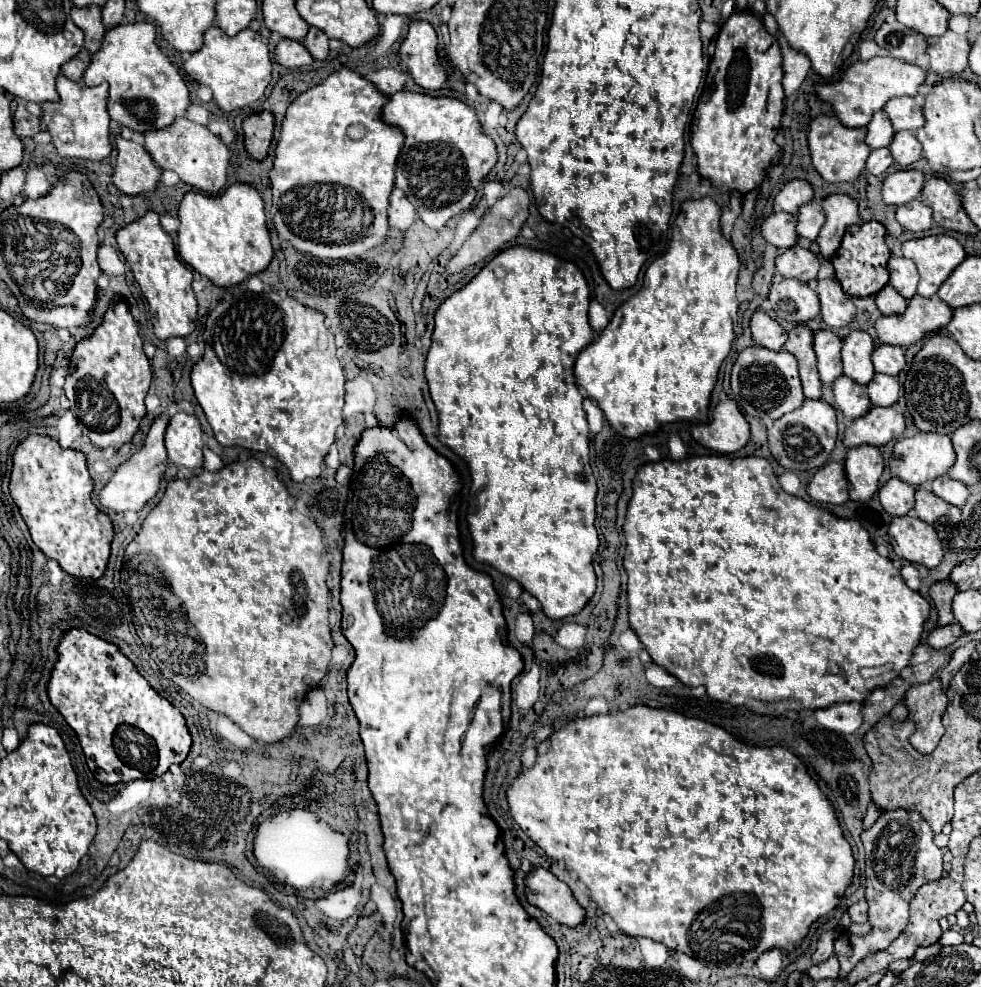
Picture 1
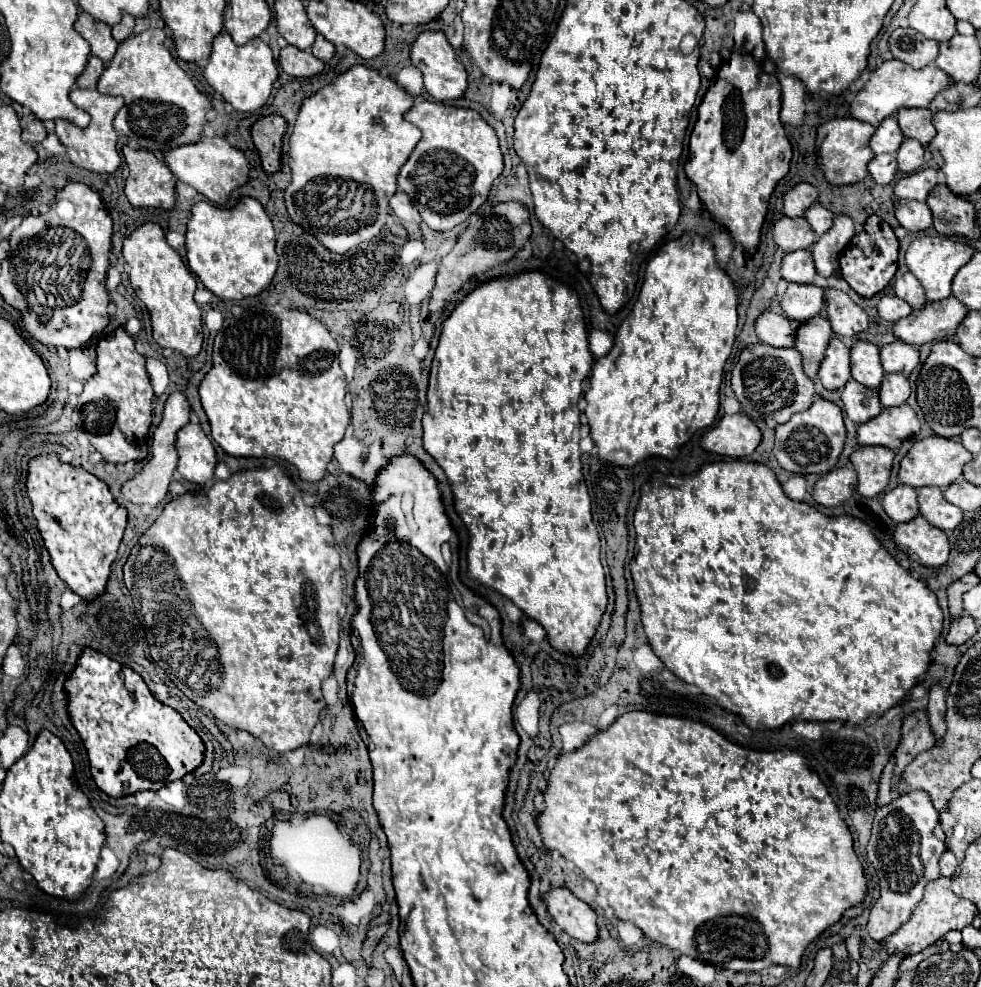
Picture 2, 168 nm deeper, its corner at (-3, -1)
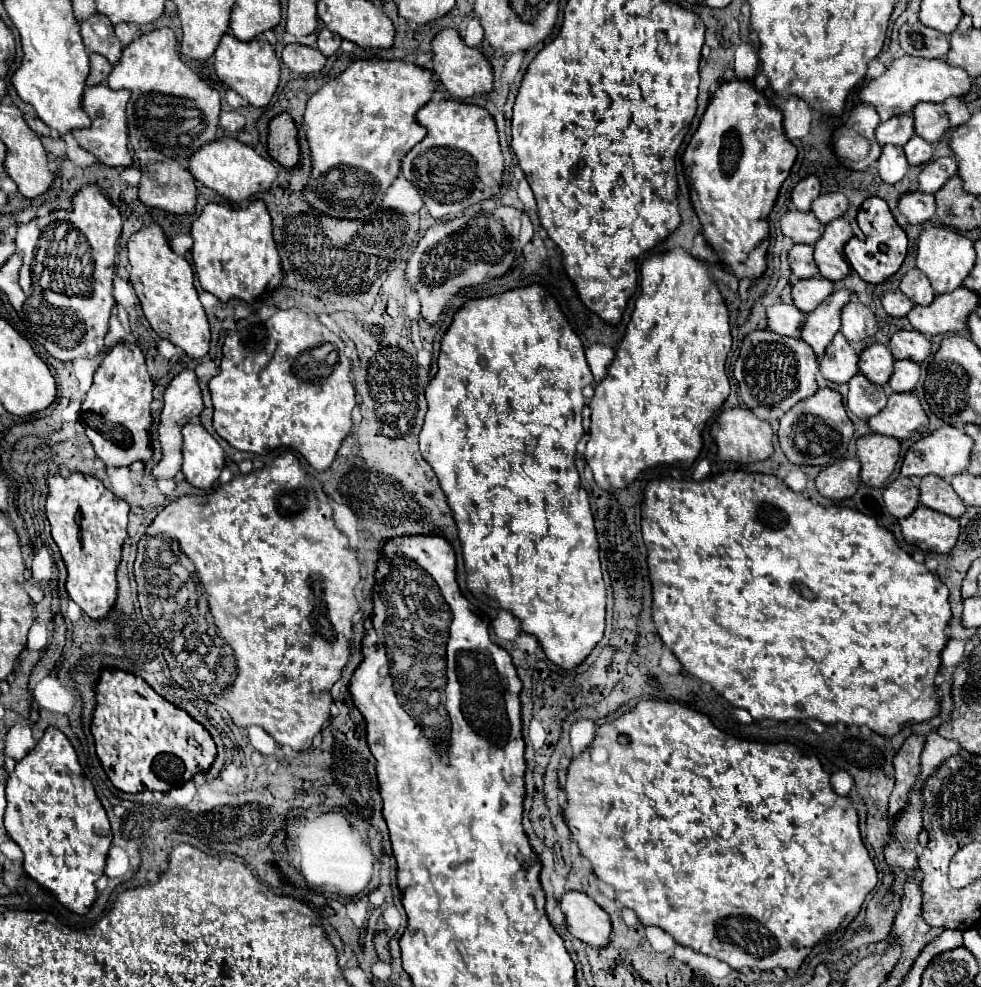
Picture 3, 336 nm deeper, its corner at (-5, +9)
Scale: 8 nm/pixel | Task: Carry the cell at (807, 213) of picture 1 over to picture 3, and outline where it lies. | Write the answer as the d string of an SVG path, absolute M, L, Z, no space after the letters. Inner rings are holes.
M824 193L812 203L812 211L822 225L838 219L848 209L848 199L844 193Z

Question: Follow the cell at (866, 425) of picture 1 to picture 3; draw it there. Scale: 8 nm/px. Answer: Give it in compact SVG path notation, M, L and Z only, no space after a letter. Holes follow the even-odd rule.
M892 393L886 407L868 419L874 433L890 435L896 439L908 439L916 431L928 429L928 415L924 413L916 393Z

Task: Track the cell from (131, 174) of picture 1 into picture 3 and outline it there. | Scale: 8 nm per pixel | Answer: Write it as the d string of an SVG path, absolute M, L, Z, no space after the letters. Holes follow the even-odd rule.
M140 149L134 153L138 157L140 163L140 201L148 207L156 207L168 213L176 213L176 215L184 215L184 213L192 213L194 205L196 205L196 181L190 175L190 171L186 171L184 165L180 165L178 161L154 151L154 149Z

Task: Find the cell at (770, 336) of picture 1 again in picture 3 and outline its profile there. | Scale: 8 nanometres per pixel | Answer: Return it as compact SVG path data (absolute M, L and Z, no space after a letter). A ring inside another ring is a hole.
M776 303L766 309L766 315L768 315L768 329L770 331L774 331L778 335L788 335L794 339L800 337L804 313L798 311L794 305Z

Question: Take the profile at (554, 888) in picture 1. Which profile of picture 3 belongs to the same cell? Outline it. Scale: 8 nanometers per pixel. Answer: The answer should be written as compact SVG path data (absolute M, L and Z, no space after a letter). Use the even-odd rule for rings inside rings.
M568 891L560 901L560 909L566 915L566 925L572 937L592 947L604 947L610 941L610 917L588 895L580 891Z

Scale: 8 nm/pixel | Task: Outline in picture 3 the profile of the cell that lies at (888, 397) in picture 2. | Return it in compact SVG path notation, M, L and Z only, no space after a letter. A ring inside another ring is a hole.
M908 359L906 361L896 361L894 363L894 373L888 381L888 387L894 393L906 393L906 391L914 389L914 385L918 383L918 377L920 377L918 363L908 361Z

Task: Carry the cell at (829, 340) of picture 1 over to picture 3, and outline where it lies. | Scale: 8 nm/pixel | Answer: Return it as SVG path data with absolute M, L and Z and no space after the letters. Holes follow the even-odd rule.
M836 333L820 361L820 373L832 383L848 383L858 373L858 355L848 345L848 341Z

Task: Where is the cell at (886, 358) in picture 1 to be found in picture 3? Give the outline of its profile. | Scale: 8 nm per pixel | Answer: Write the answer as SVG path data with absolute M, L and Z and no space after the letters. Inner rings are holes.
M896 331L888 343L894 359L914 359L922 363L930 355L930 341L920 331Z

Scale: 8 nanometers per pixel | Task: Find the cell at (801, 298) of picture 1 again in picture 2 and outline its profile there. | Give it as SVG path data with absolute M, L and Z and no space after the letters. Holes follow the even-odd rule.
M790 283L780 305L788 319L804 323L818 315L820 309L824 307L824 289L816 285Z

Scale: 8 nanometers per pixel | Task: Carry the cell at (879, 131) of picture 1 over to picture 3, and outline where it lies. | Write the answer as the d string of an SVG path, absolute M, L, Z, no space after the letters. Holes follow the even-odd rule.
M896 115L876 127L876 139L880 145L904 145L914 135L912 115Z

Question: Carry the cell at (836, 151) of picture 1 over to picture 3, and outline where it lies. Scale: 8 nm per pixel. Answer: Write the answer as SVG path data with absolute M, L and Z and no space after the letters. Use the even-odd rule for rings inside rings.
M858 105L848 121L834 131L834 153L848 169L860 171L870 167L880 157L880 143L874 137L880 117L870 105Z

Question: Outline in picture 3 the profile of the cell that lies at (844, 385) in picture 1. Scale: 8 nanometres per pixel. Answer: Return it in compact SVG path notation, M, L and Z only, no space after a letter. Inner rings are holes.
M854 375L848 383L850 391L848 391L848 409L862 417L862 419L870 419L876 413L880 413L886 405L886 391L882 385L870 383L864 375Z

